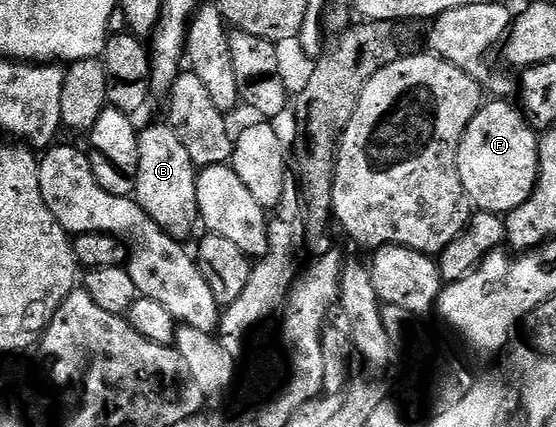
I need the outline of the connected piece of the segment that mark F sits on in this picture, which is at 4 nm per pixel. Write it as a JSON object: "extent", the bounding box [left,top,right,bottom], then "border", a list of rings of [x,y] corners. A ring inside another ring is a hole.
{"extent":[458,98,540,214],"border":[[[496,98],[491,102],[493,104],[485,103],[481,106],[478,114],[474,114],[470,126],[466,126],[458,146],[458,174],[469,200],[479,211],[507,214],[522,206],[536,188],[540,173],[540,136],[515,103],[504,98]]]}

